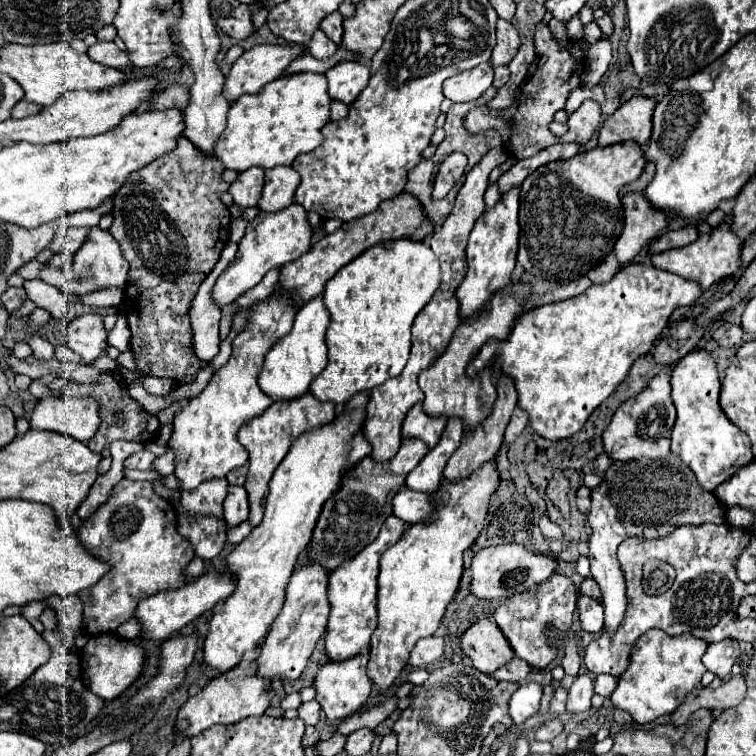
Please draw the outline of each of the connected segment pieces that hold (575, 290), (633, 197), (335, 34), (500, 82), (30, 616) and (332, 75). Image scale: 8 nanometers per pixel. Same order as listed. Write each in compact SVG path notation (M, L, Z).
M578 278L578 280L572 280L572 282L568 282L566 286L562 286L562 288L558 288L558 290L554 292L554 302L558 302L558 300L566 300L566 298L572 298L572 296L582 294L590 284L592 284L590 278Z
M642 192L626 194L626 198L622 198L622 206L624 230L614 244L618 266L626 266L628 262L632 262L640 254L640 250L646 248L666 226L666 216L662 216L662 212L654 212L654 208L646 204Z
M332 12L330 16L326 16L326 20L322 20L322 24L320 24L320 30L334 44L340 44L340 40L342 40L342 16L340 16L340 12Z
M494 66L494 86L502 88L510 80L508 66Z
M30 602L30 604L26 604L26 606L22 608L22 616L32 624L32 628L34 628L38 634L44 632L44 626L42 626L42 622L40 622L40 614L42 614L44 608L46 608L46 604L42 604L42 602Z
M344 60L338 62L334 68L330 68L330 72L326 72L326 78L328 78L328 94L334 100L352 104L368 84L370 70L358 60Z

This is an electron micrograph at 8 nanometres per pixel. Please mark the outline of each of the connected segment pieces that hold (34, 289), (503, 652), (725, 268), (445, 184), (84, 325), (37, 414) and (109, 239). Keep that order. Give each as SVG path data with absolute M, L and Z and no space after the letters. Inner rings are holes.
M28 280L24 282L24 290L38 308L44 308L52 314L52 318L62 319L68 311L68 298L52 284L44 280Z
M488 618L478 620L464 632L462 650L470 656L472 666L486 674L494 674L516 656L502 630Z
M726 216L724 224L714 228L712 234L700 234L700 238L684 248L666 250L662 254L654 254L650 262L656 268L662 268L666 272L672 272L676 276L682 276L686 280L696 282L702 290L710 288L714 282L720 282L722 278L728 278L734 268L738 268L738 248L742 248L742 242L730 232L730 216Z
M462 152L450 154L450 156L440 164L440 172L438 172L436 182L434 182L432 198L434 198L434 200L442 200L442 198L452 190L452 186L462 178L462 174L466 172L466 166L468 166L468 158L466 158Z
M84 314L72 320L66 328L66 344L82 358L84 364L92 364L108 346L102 316Z
M44 398L38 400L30 428L62 432L74 440L88 442L98 430L98 406L90 398Z
M92 226L88 232L86 242L82 248L76 252L76 260L72 266L72 276L78 282L68 282L64 288L60 288L64 294L86 294L96 288L106 288L106 286L118 286L124 288L126 284L126 272L128 272L128 262L120 252L120 244L114 240L114 236L108 230L102 230L100 226Z

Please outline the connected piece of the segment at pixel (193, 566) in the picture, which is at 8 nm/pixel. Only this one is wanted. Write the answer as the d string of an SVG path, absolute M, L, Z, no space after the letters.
M195 556L194 559L190 562L190 564L184 570L184 574L186 574L187 578L197 578L202 575L204 572L204 561Z

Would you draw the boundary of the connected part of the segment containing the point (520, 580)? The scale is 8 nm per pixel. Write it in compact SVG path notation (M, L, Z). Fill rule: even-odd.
M500 544L500 546L488 546L476 552L476 556L472 558L470 564L470 592L476 598L482 600L500 600L500 598L508 598L512 594L524 592L528 588L534 588L536 584L540 584L542 580L546 580L554 570L556 570L556 560L544 554L536 554L526 550L520 544Z

